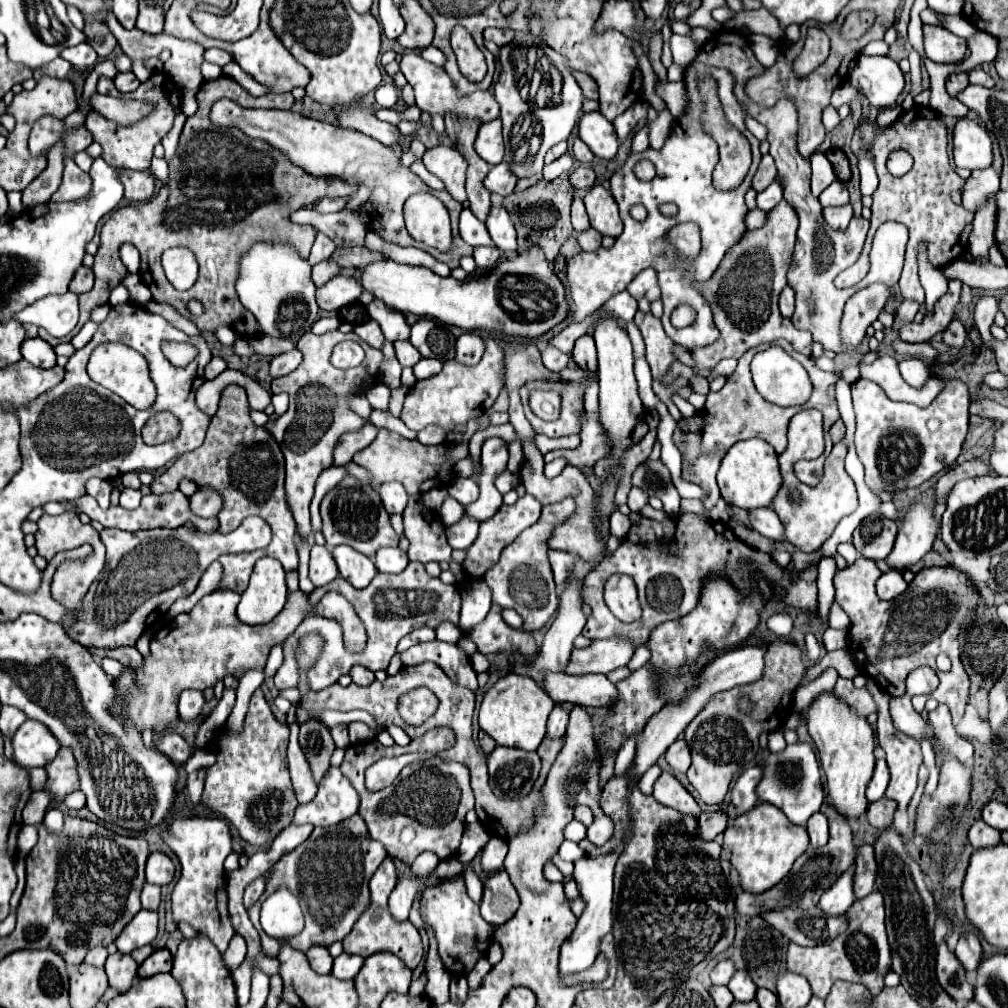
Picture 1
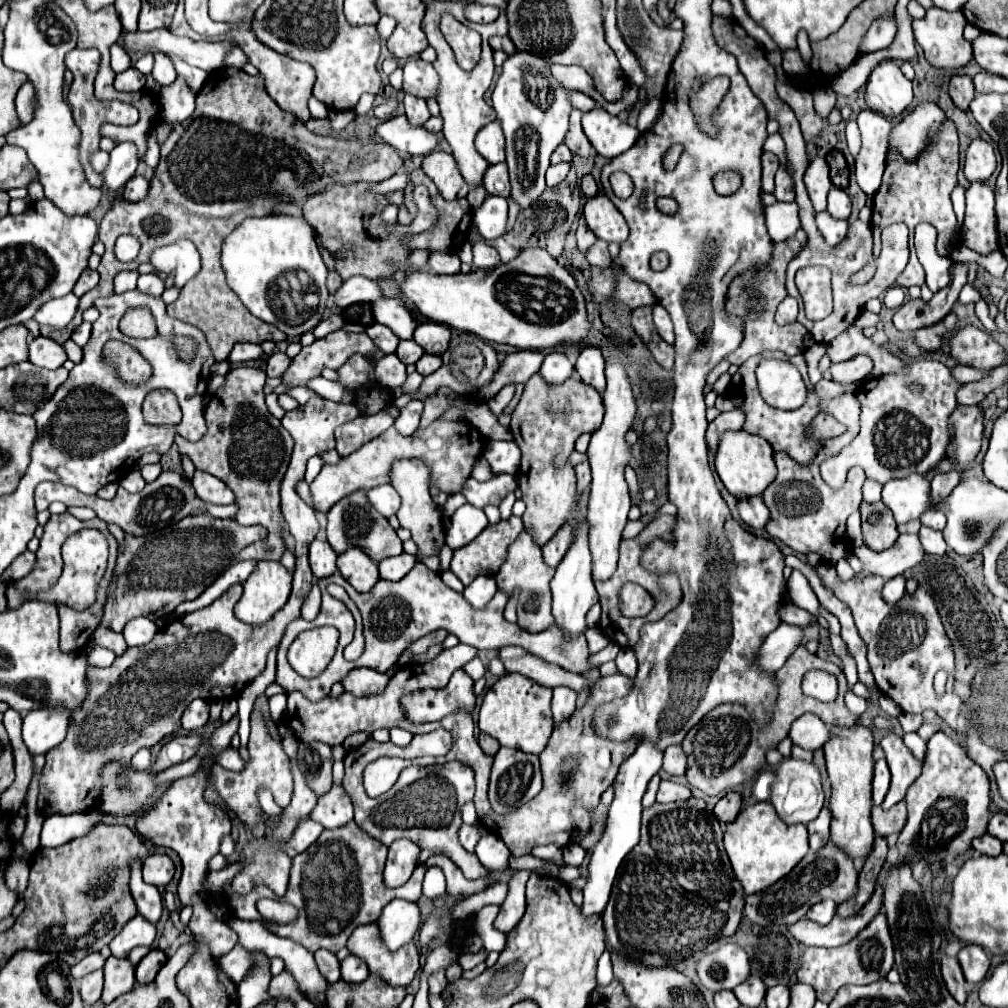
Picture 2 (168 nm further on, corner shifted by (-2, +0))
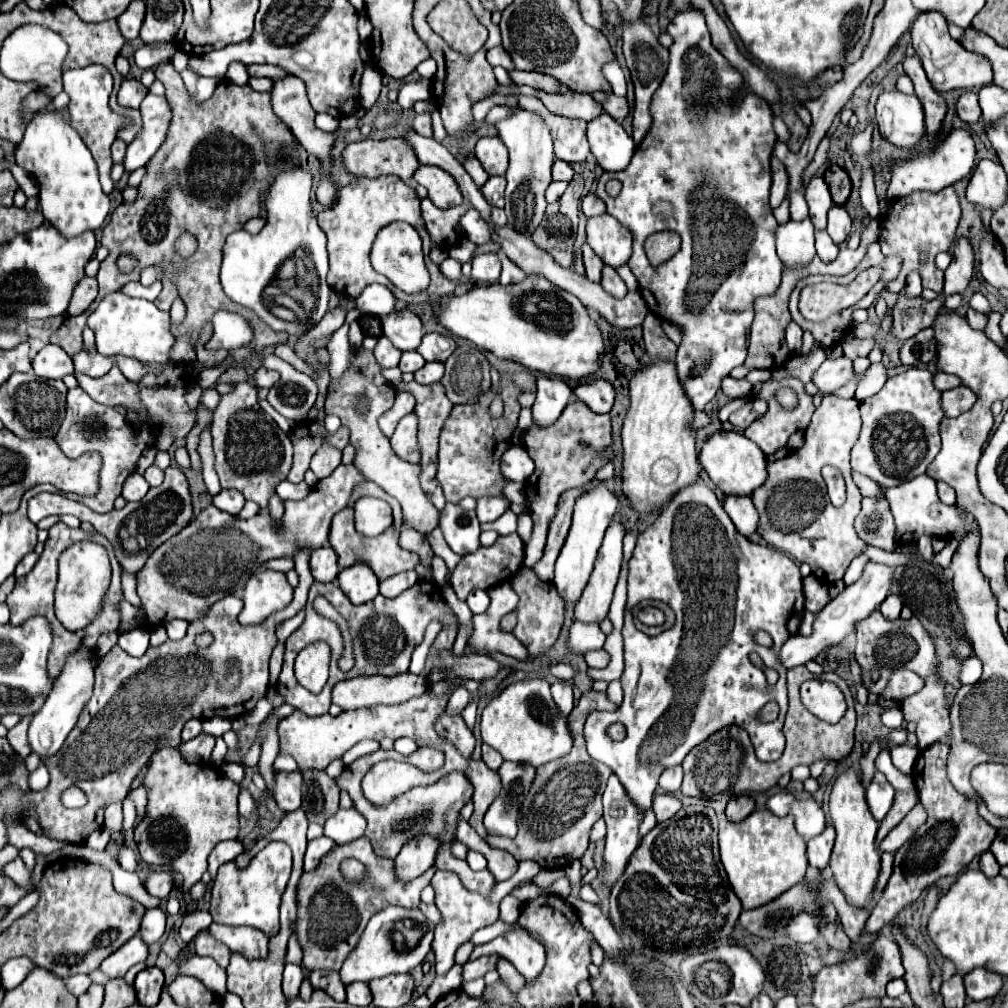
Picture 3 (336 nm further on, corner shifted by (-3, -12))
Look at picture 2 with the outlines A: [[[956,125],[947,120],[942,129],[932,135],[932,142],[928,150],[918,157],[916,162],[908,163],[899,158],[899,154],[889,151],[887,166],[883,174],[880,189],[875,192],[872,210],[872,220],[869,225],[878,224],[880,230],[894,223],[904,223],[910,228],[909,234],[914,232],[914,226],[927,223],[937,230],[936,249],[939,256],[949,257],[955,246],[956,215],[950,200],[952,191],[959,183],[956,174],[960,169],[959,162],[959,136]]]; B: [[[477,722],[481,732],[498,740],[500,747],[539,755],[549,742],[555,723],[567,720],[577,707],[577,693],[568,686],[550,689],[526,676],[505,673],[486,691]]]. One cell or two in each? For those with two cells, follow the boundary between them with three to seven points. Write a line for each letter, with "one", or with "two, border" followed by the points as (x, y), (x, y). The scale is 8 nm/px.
A: one
B: two, border (553, 689), (550, 710), (555, 722)

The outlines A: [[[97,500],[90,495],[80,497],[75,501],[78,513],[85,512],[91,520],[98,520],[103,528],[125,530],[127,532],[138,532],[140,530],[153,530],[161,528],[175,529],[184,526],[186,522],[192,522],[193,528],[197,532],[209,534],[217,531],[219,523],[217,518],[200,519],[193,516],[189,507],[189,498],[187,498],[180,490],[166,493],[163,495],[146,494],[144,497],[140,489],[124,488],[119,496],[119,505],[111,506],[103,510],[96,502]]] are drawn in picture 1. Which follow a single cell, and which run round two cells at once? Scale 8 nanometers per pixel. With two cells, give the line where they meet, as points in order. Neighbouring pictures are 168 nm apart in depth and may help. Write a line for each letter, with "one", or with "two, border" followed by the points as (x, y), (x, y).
A: two, border (143, 497), (139, 505), (134, 509), (126, 509), (118, 505)

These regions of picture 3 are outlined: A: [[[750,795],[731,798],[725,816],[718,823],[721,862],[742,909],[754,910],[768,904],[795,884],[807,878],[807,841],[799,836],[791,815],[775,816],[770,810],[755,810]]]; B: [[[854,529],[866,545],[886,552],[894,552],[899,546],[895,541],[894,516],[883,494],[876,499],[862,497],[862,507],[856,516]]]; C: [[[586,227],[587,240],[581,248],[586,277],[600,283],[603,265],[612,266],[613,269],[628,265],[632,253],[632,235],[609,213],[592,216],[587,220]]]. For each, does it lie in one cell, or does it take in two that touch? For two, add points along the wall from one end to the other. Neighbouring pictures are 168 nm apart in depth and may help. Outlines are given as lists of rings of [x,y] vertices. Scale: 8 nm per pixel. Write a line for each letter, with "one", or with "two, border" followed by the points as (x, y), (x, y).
A: two, border (754, 809), (749, 815), (739, 821), (734, 822), (726, 819)
B: one
C: two, border (586, 241), (594, 253), (604, 264)

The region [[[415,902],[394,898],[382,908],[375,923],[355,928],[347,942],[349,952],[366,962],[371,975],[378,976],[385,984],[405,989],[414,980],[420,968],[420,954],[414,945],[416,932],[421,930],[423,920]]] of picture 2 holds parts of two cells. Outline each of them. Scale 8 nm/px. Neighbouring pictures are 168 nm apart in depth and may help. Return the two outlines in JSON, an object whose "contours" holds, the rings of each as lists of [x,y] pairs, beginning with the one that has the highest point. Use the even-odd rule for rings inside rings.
{"contours":[[[[394,898],[382,908],[375,921],[379,940],[389,952],[397,952],[406,944],[415,942],[416,932],[421,930],[423,920],[415,902]]],[[[375,923],[355,928],[347,942],[349,952],[366,962],[371,975],[378,976],[385,984],[405,989],[414,980],[420,968],[420,954],[414,942],[397,952],[389,952],[379,940]]]]}

